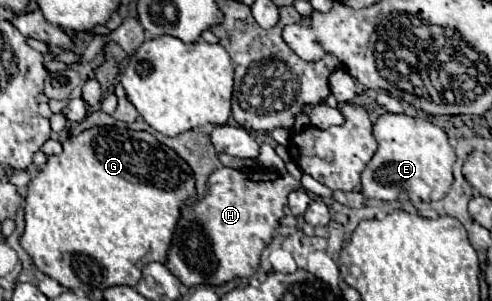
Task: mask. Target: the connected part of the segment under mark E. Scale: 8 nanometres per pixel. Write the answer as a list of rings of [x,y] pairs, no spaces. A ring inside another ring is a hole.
[[[383,113],[373,125],[373,137],[379,147],[361,175],[361,195],[381,201],[437,201],[453,183],[455,149],[449,145],[447,133],[429,119],[409,117],[405,113]]]

